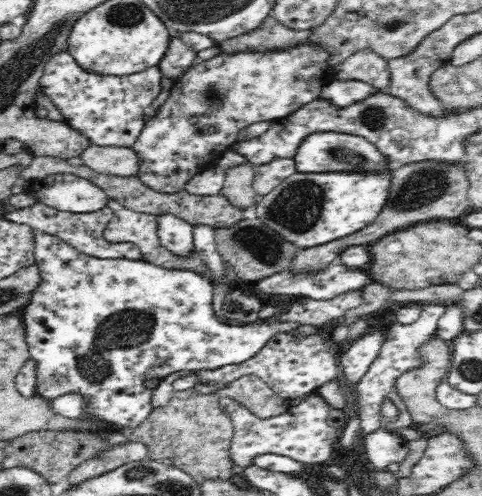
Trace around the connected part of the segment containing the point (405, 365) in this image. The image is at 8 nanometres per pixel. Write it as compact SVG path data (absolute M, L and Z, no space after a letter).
M423 303L420 305L420 316L416 322L412 324L394 323L386 328L383 333L385 340L379 350L378 356L372 361L368 370L363 374L358 384L354 387L358 392L358 412L360 413L360 431L366 434L376 432L378 428L382 427L382 415L380 415L380 408L382 402L388 398L394 405L400 406L398 419L392 423L391 430L411 428L415 429L415 423L411 419L410 412L405 406L402 406L399 393L397 392L396 382L397 378L402 376L402 373L408 370L416 370L424 364L424 359L420 357L420 346L430 342L432 336L435 336L436 330L440 328L440 318L446 312L446 304L444 303Z

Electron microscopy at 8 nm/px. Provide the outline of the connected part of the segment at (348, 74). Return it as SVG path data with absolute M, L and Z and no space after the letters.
M358 52L332 67L338 80L359 80L382 91L390 84L388 59L374 52Z

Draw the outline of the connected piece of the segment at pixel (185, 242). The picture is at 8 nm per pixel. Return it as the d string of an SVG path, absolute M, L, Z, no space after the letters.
M158 214L158 233L164 248L178 256L194 252L192 225L173 214Z

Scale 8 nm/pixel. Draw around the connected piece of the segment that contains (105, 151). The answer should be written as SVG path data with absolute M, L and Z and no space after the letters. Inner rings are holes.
M92 144L84 150L81 158L88 168L111 176L137 176L140 170L140 159L132 147Z

